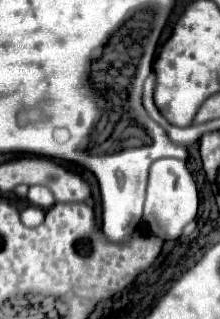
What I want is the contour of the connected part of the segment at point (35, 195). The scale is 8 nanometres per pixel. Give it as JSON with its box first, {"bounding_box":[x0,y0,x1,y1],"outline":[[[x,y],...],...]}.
{"bounding_box":[29,186,55,210],"outline":[[[31,186],[29,188],[29,202],[33,206],[39,206],[43,210],[49,210],[53,204],[55,204],[55,198],[53,198],[53,192],[47,188],[47,186]]]}

